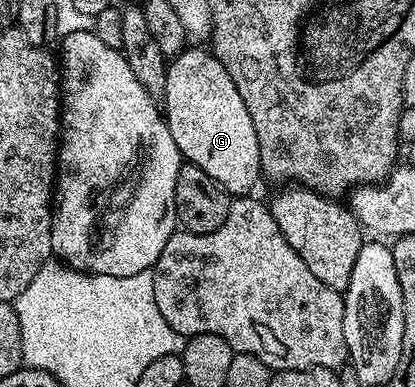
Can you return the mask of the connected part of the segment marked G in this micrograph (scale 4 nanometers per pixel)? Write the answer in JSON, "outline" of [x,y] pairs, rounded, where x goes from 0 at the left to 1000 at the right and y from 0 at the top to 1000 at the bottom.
{"outline":[[[455,119],[434,140],[412,145],[400,189],[400,230],[390,248],[390,295],[405,318],[410,354],[419,354],[419,375],[429,375],[436,403],[451,419],[477,426],[477,437],[487,437],[549,504],[588,509],[631,463],[622,344],[612,333],[612,313],[602,313],[602,292],[593,292],[593,271],[554,189],[545,189],[508,129],[480,132],[472,121],[480,119]]]}

